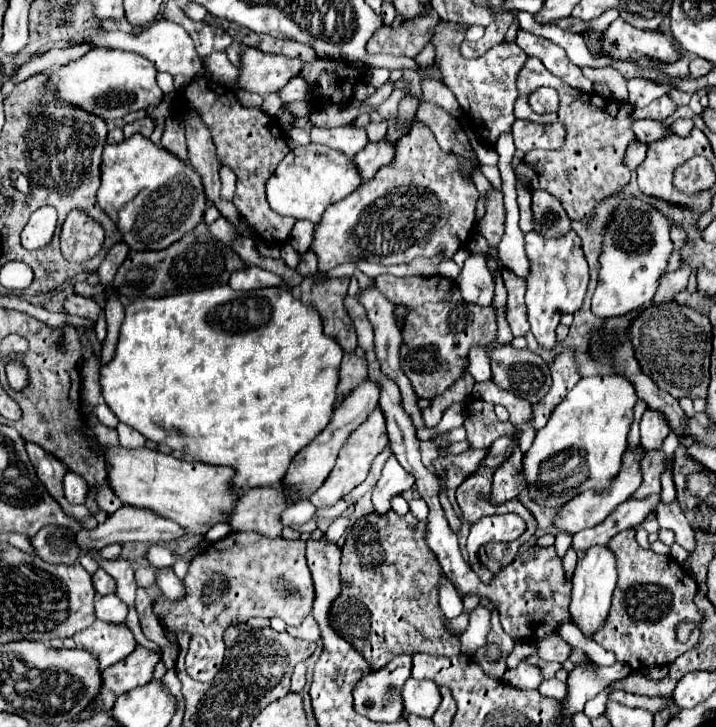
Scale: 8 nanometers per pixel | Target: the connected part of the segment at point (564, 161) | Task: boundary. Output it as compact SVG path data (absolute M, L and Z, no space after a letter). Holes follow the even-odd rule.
M527 57L523 71L519 71L517 85L519 99L515 101L515 117L535 123L561 123L567 135L563 147L557 151L529 151L525 159L517 165L515 173L523 183L527 183L529 191L545 189L551 195L555 195L563 203L563 209L571 219L587 219L599 199L611 195L613 191L629 183L631 173L623 163L623 151L635 139L631 123L635 119L665 119L677 107L669 95L655 99L645 109L633 109L629 103L601 99L593 93L577 95L575 89L551 75L537 57ZM541 85L549 85L559 91L561 105L559 111L553 115L535 115L527 103L527 95Z

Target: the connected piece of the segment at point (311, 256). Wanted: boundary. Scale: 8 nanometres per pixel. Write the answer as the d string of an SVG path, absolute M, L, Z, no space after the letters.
M310 249L303 254L302 258L297 266L297 271L299 271L303 277L317 273L318 260L314 252Z

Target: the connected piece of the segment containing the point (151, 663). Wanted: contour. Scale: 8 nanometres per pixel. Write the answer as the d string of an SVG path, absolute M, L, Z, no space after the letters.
M137 645L129 657L103 669L103 689L93 701L91 709L109 711L119 695L131 691L133 687L149 683L153 679L153 669L159 661L161 651L151 651L143 645Z

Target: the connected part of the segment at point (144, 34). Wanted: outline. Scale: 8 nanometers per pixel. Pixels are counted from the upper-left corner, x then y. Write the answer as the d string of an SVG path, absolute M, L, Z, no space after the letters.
M123 18L119 21L105 20L102 22L102 27L107 31L105 35L89 39L97 47L117 47L117 49L135 51L135 53L147 57L157 67L157 71L167 71L171 75L183 73L187 79L197 79L199 75L205 75L203 59L199 59L195 45L191 43L191 37L187 35L187 31L183 31L183 27L179 27L177 23L171 23L167 19L159 19L159 21L151 23L151 27L145 27L143 31L140 31Z

